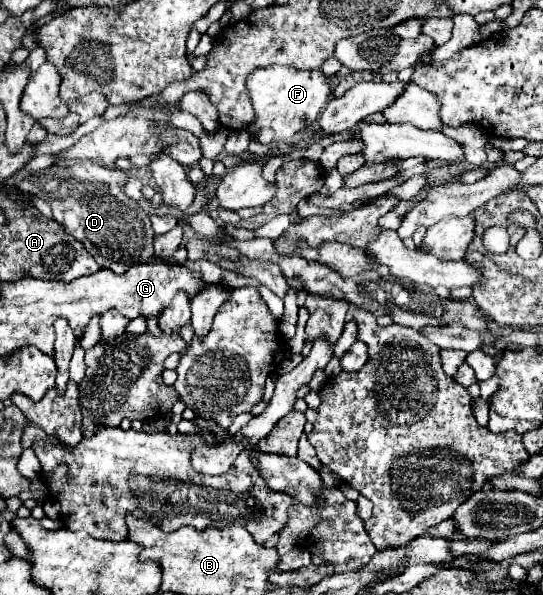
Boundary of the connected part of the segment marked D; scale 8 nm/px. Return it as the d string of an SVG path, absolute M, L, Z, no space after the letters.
M61 161L61 163L69 163L69 165L61 169L55 163L47 169L35 171L31 177L21 181L17 187L23 193L33 193L33 195L41 197L43 201L47 201L53 209L53 219L57 223L61 223L63 229L69 235L73 235L77 241L81 241L85 245L85 249L99 263L99 267L111 269L115 273L123 273L137 263L149 261L153 257L153 237L155 237L155 233L151 229L149 215L137 205L137 201L133 201L131 197L127 197L123 193L123 187L129 181L129 175L125 171L107 169L103 165L95 165L95 163L89 163L89 161Z

